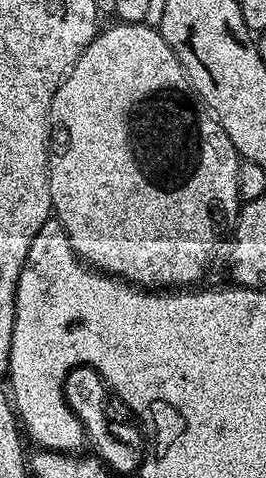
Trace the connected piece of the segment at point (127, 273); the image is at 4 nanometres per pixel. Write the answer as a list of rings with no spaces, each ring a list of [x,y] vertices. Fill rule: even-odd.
[[[116,24],[110,30],[102,29],[93,42],[79,56],[79,60],[74,64],[73,69],[69,71],[69,75],[59,84],[59,88],[55,92],[55,96],[51,100],[51,108],[49,109],[49,187],[51,188],[51,204],[53,205],[53,214],[61,222],[61,226],[65,229],[65,235],[69,237],[71,248],[77,254],[80,261],[90,265],[95,270],[101,271],[103,274],[110,276],[120,276],[124,281],[138,287],[164,291],[166,288],[193,288],[198,285],[197,282],[205,274],[205,269],[209,266],[209,257],[213,254],[213,218],[229,218],[236,219],[243,203],[241,197],[237,194],[239,188],[239,164],[242,159],[239,157],[236,148],[231,144],[231,140],[227,136],[227,132],[223,132],[221,125],[217,123],[216,118],[205,108],[205,103],[193,93],[189,77],[185,74],[185,70],[179,64],[179,60],[175,56],[175,52],[167,44],[167,40],[163,40],[160,29],[149,27],[149,24]]]

